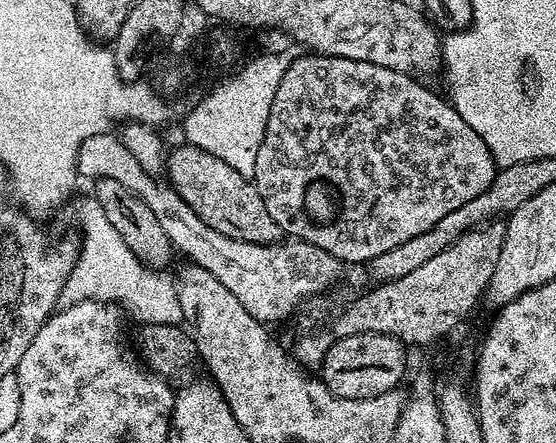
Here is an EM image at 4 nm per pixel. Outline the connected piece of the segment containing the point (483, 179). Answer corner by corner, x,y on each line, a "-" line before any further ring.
305,53
302,59
297,59
288,64
285,76
279,81
277,92
274,95
273,104
270,107
269,123
266,125
265,137
257,157
255,184
258,193
262,195
270,215
276,223
283,219
283,187
285,187
285,173
287,181
293,177
293,187
301,187
301,209
293,215
293,221
286,225
284,230
289,233
297,233
304,242
314,243
324,251
330,251
337,259
349,263
361,263
379,257
387,253
387,249
395,249
395,245
403,245
403,241
411,241
411,237
419,237
439,217
447,217
451,209
459,209
459,205
467,205
471,197
479,197
491,185
491,181
497,176
499,164
494,158
493,152
485,143
479,133
463,121
463,117
453,106
452,102
440,99
433,91
428,91
421,83
413,80
412,74
404,71
396,71
393,67
384,67
382,63
372,63
367,59
348,59
341,56
329,56
324,53

